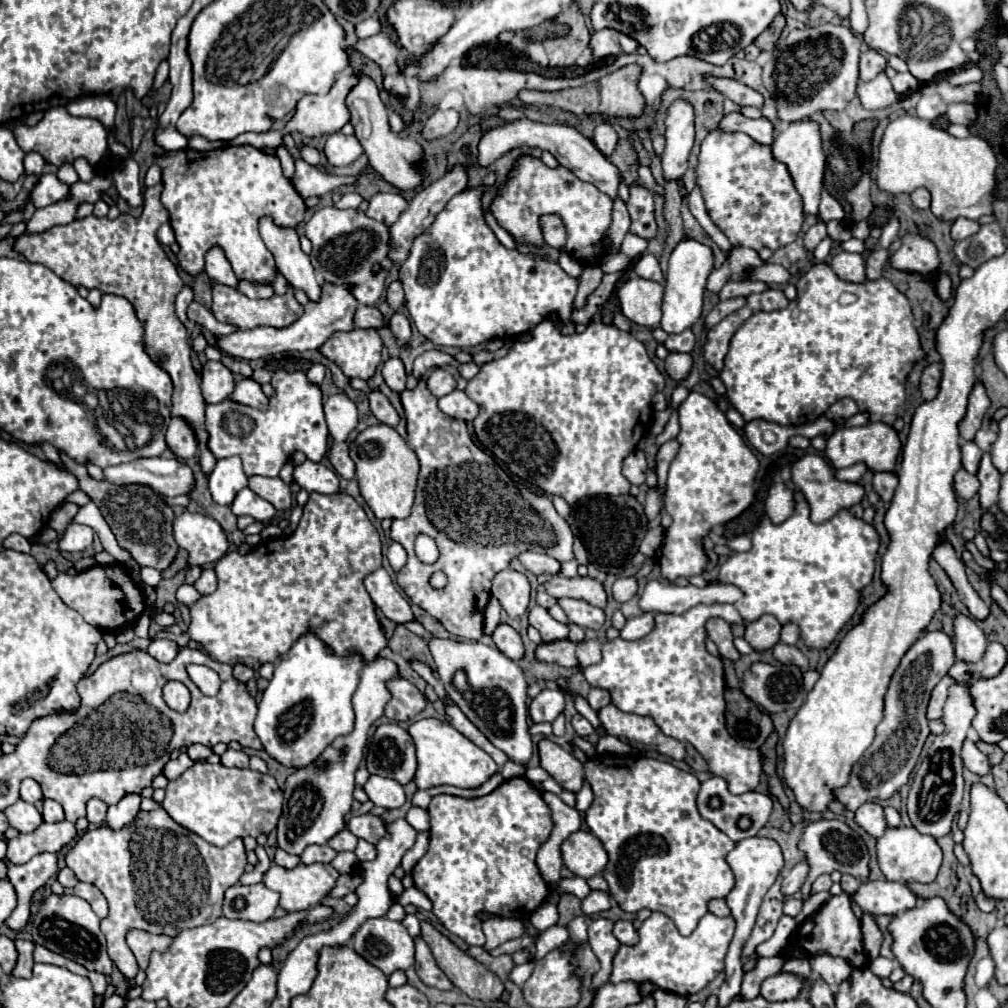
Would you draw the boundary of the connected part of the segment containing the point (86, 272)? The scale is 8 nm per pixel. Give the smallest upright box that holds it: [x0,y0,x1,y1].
[13,184,215,474]

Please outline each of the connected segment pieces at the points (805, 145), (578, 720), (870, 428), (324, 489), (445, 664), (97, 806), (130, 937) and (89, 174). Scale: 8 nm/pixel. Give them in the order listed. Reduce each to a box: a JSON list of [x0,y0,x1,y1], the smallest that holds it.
[[773,120,825,216],[571,716,593,736],[827,422,901,472],[293,462,339,494],[405,622,533,764],[87,798,107,826],[127,930,173,970],[73,158,95,182]]

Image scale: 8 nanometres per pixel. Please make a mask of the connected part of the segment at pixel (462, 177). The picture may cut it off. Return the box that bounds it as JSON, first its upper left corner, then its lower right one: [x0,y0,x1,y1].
[389,166,467,262]

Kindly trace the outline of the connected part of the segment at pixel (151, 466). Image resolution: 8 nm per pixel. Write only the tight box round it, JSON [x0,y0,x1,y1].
[105,458,195,496]

